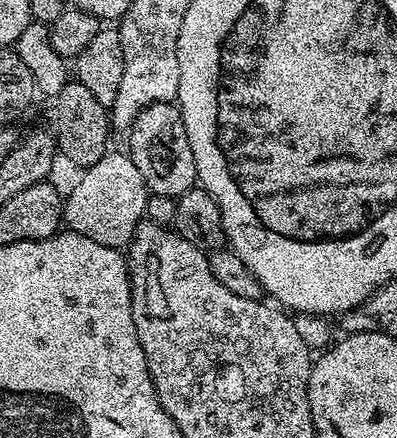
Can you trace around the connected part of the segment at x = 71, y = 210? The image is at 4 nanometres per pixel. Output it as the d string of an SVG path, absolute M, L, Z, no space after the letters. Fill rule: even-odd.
M110 151L96 164L85 168L85 173L64 199L63 220L74 233L86 235L102 246L125 248L143 221L150 190L142 173L125 152Z

